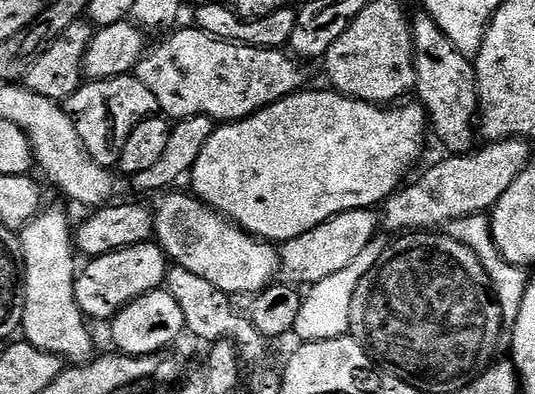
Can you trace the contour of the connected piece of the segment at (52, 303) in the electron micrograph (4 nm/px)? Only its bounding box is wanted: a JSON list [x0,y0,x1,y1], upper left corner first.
[19,209,93,364]

